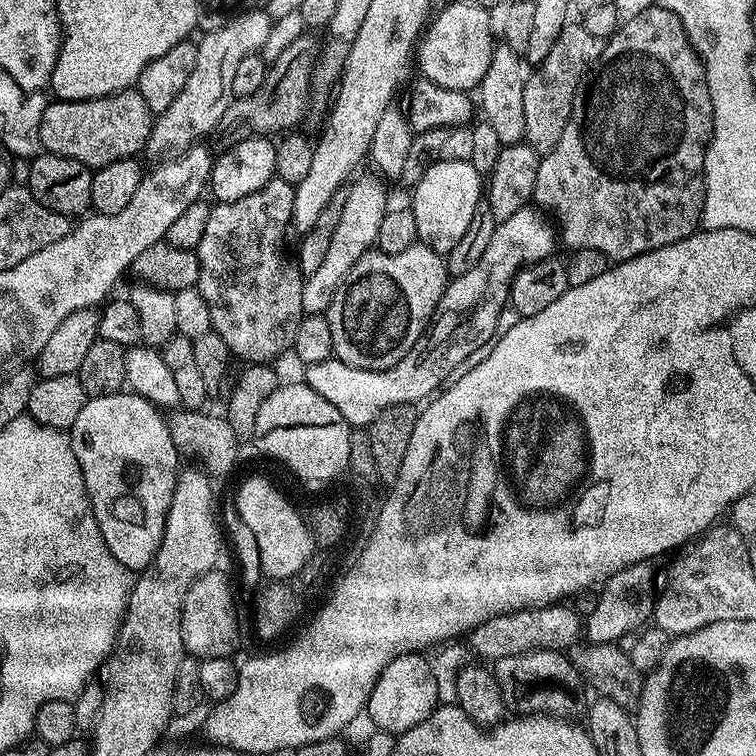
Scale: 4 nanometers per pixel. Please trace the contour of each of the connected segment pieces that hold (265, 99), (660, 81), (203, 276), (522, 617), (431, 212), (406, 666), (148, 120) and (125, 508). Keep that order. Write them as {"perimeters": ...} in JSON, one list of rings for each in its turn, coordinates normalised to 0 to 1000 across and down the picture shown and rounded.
{"perimeters":[[[[403,45],[396,48],[380,66],[373,66],[373,71],[368,71],[365,79],[356,83],[352,108],[347,108],[347,114],[341,114],[341,119],[336,119],[336,124],[331,124],[325,130],[308,131],[307,138],[299,146],[299,151],[294,151],[291,157],[288,181],[291,180],[292,192],[313,190],[325,183],[336,183],[337,180],[360,183],[366,177],[390,171],[396,165],[392,163],[407,148],[407,126],[413,122],[413,94],[417,93],[418,78],[423,74],[423,53],[418,48],[422,46]]],[[[872,8],[856,11],[849,13],[849,19],[824,28],[815,41],[803,49],[796,71],[776,97],[767,120],[762,123],[754,156],[743,172],[743,183],[738,183],[738,193],[733,193],[733,198],[718,202],[714,208],[704,265],[716,282],[724,283],[733,292],[738,303],[739,321],[747,323],[751,331],[784,328],[803,339],[806,345],[819,347],[839,341],[851,333],[870,331],[876,325],[886,325],[902,315],[915,312],[927,300],[931,283],[931,210],[937,202],[940,177],[942,136],[926,75],[911,57],[905,36],[892,19]]],[[[361,235],[357,241],[352,241],[352,246],[347,246],[347,251],[336,251],[336,257],[325,257],[325,262],[315,262],[310,267],[299,267],[298,270],[282,269],[278,290],[272,294],[272,306],[267,308],[267,320],[257,331],[265,343],[265,374],[262,380],[279,402],[280,438],[290,442],[294,452],[299,452],[299,458],[311,472],[324,471],[328,479],[360,479],[364,478],[364,471],[373,470],[376,464],[380,467],[389,452],[389,442],[394,442],[394,431],[401,426],[405,417],[397,388],[398,366],[392,362],[385,365],[384,361],[376,360],[376,311],[384,307],[390,255],[392,251],[388,245],[380,243],[369,235]]],[[[737,796],[722,804],[692,804],[684,810],[655,815],[620,835],[616,851],[640,876],[660,876],[664,870],[680,870],[685,865],[706,860],[746,862],[755,858],[770,841],[770,817],[757,802],[745,804],[746,802],[745,798]]],[[[581,210],[558,230],[544,254],[552,319],[569,331],[590,336],[606,325],[611,310],[622,300],[622,288],[627,288],[627,278],[638,263],[638,229],[627,225],[619,212]]],[[[538,862],[517,873],[495,902],[495,913],[487,919],[484,947],[493,952],[497,963],[528,971],[553,960],[553,955],[563,955],[563,950],[569,950],[577,935],[579,935],[579,907],[574,907],[570,872],[556,862]]],[[[179,115],[167,116],[161,122],[152,122],[144,127],[124,130],[123,132],[70,131],[63,136],[56,151],[53,194],[60,202],[98,209],[116,222],[126,225],[140,220],[146,214],[184,208],[196,194],[202,163],[204,151],[198,146],[198,140],[193,140],[188,124],[180,120]]],[[[173,516],[144,524],[123,524],[108,537],[108,548],[103,548],[93,567],[98,606],[103,606],[103,616],[108,622],[130,701],[135,701],[135,712],[140,712],[146,733],[151,733],[151,738],[156,738],[156,743],[177,759],[201,747],[204,733],[214,717],[225,664],[230,659],[233,631],[241,619],[241,603],[228,578],[224,557],[212,545],[216,544],[200,529],[181,524]]]]}

